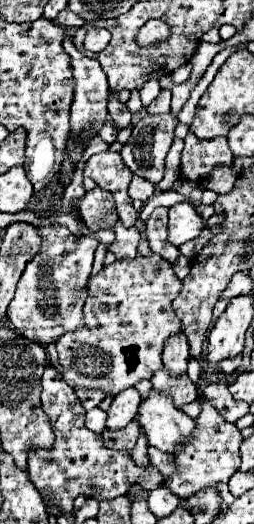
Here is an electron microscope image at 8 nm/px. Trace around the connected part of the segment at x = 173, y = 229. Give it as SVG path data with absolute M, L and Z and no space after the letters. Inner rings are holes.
M180 203L170 207L168 241L172 245L180 247L182 243L198 237L204 227L206 227L206 221L196 213L196 209L190 203Z

